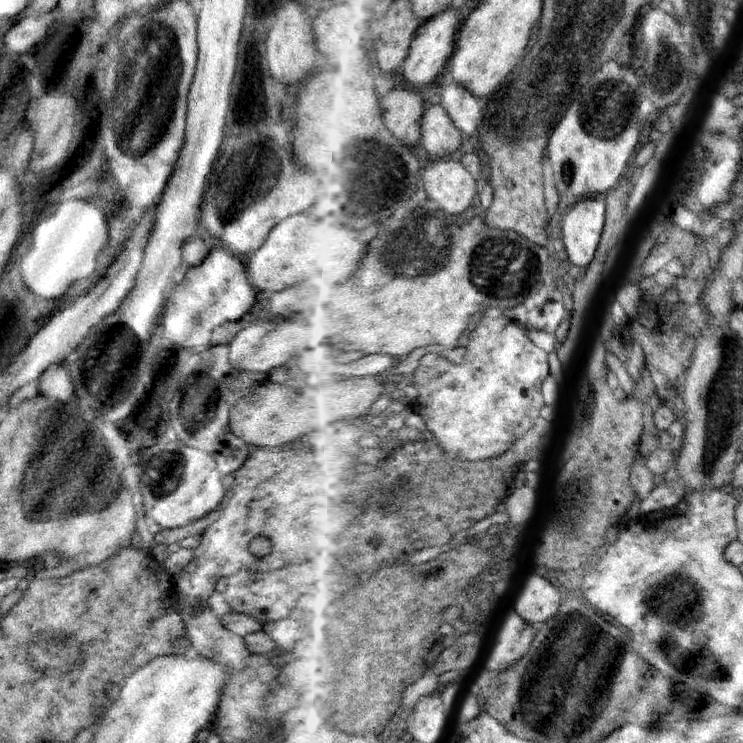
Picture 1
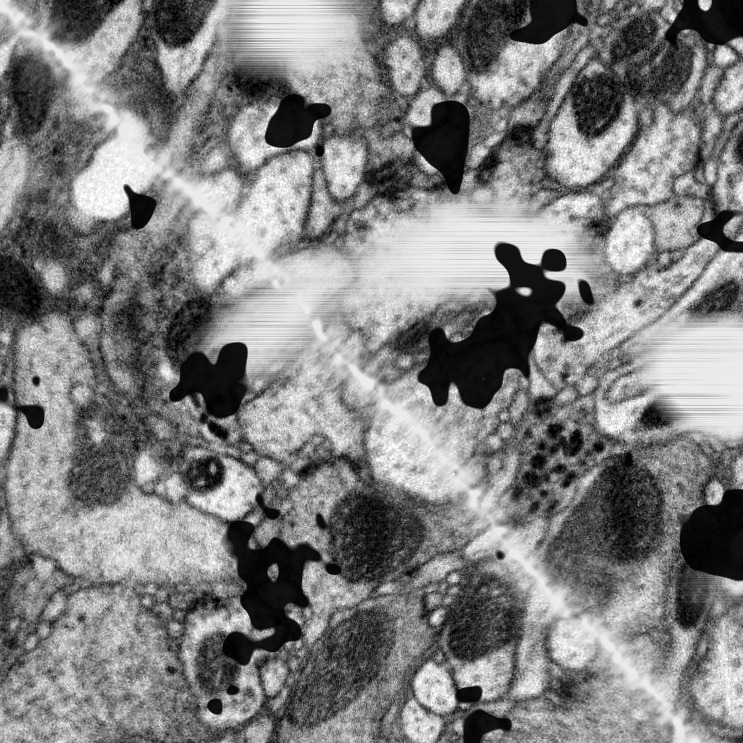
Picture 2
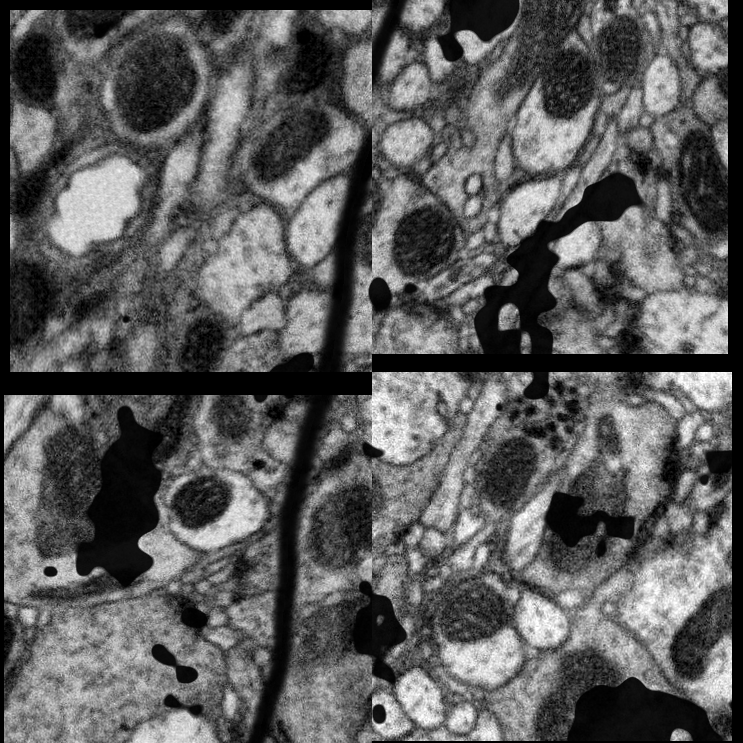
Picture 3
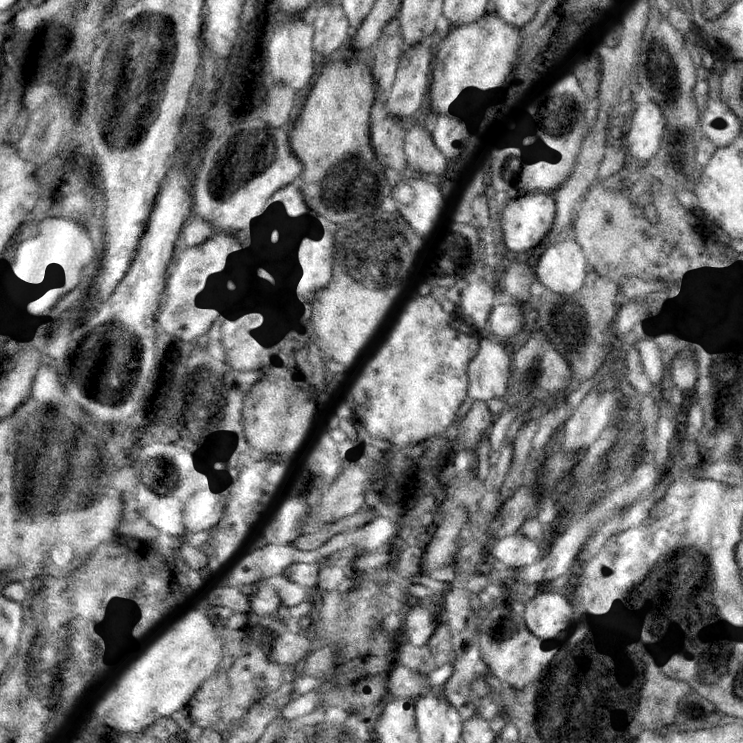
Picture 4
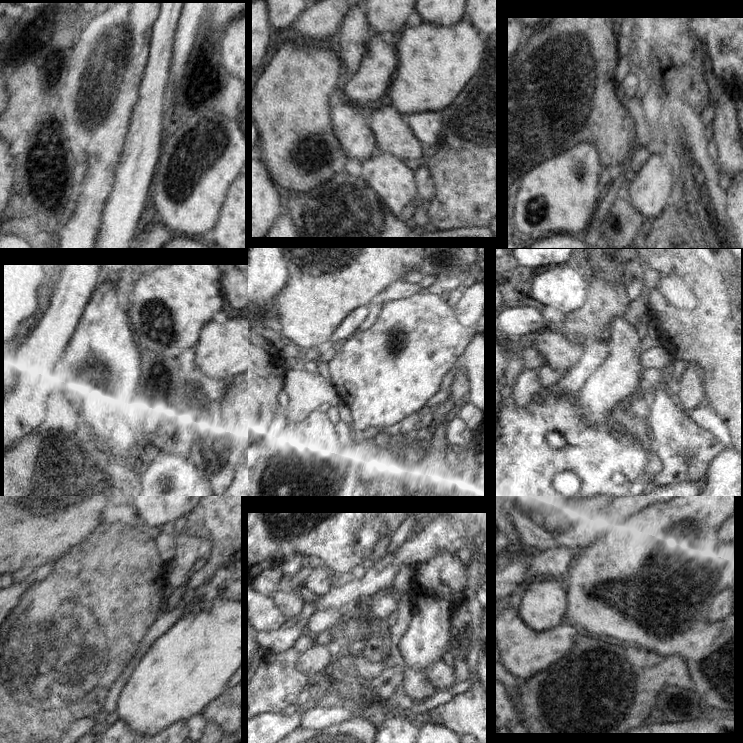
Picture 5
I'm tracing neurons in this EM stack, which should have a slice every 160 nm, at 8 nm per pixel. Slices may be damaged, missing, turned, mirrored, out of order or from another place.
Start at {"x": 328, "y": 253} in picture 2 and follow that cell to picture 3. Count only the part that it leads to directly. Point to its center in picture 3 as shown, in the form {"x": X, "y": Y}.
{"x": 316, "y": 318}

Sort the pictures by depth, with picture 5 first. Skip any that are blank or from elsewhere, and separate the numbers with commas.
5, 4, 1, 3, 2

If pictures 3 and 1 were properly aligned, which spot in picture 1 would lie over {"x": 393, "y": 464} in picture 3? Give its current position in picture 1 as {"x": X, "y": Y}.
{"x": 466, "y": 470}

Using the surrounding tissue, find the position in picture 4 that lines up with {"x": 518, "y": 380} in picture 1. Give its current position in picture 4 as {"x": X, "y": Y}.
{"x": 450, "y": 369}

